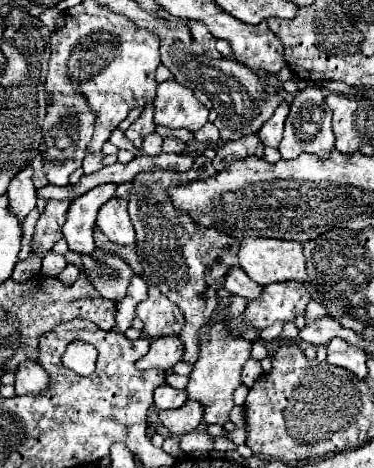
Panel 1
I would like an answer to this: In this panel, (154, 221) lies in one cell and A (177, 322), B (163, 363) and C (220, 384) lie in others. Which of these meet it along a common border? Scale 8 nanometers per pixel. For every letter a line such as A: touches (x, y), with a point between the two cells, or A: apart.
A: touches (172, 302)
B: touches (183, 347)
C: touches (198, 351)

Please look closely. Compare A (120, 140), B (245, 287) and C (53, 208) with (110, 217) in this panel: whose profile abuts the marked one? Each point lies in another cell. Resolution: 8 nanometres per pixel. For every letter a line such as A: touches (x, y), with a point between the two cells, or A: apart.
A: apart
B: apart
C: apart

